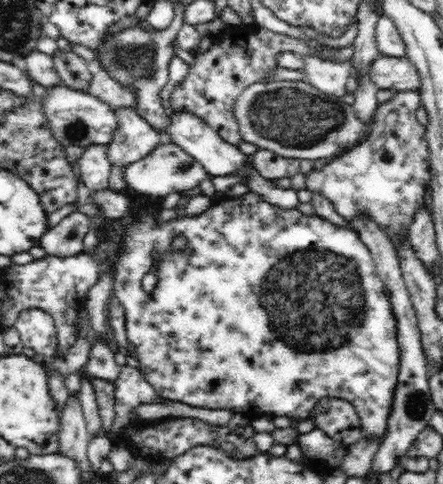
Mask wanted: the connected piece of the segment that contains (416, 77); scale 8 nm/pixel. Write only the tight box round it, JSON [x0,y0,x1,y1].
[373,56,422,92]

